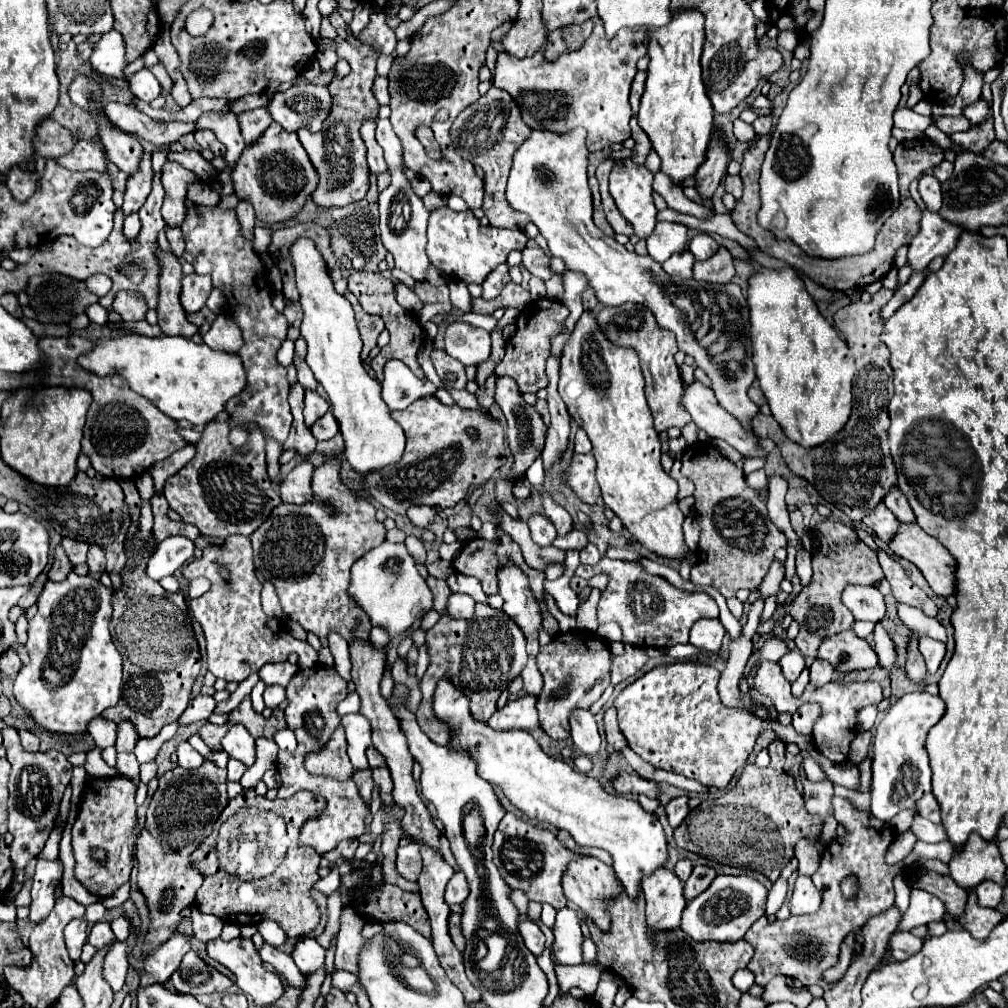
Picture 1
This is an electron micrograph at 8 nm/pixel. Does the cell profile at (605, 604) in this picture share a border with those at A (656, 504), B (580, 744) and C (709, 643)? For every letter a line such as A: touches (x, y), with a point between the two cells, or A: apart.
A: apart
B: apart
C: touches (696, 621)

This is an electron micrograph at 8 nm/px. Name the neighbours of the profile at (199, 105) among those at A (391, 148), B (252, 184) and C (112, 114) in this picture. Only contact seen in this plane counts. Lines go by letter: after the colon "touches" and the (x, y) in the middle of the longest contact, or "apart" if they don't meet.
A: apart
B: apart
C: touches (158, 120)

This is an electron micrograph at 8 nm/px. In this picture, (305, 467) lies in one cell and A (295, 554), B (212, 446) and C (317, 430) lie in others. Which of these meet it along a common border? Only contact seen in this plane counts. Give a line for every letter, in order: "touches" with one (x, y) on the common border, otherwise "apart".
A: touches (312, 491)
B: touches (278, 494)
C: apart

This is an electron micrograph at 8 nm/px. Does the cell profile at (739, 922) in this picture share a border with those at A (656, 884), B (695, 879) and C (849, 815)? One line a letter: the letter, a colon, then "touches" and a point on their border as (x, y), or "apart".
A: touches (681, 914)
B: touches (703, 890)
C: touches (752, 925)

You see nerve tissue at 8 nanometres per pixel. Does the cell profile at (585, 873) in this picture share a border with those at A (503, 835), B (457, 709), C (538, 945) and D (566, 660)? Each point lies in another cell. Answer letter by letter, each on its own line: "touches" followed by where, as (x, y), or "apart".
A: touches (562, 875)
B: touches (617, 877)
C: apart
D: apart

